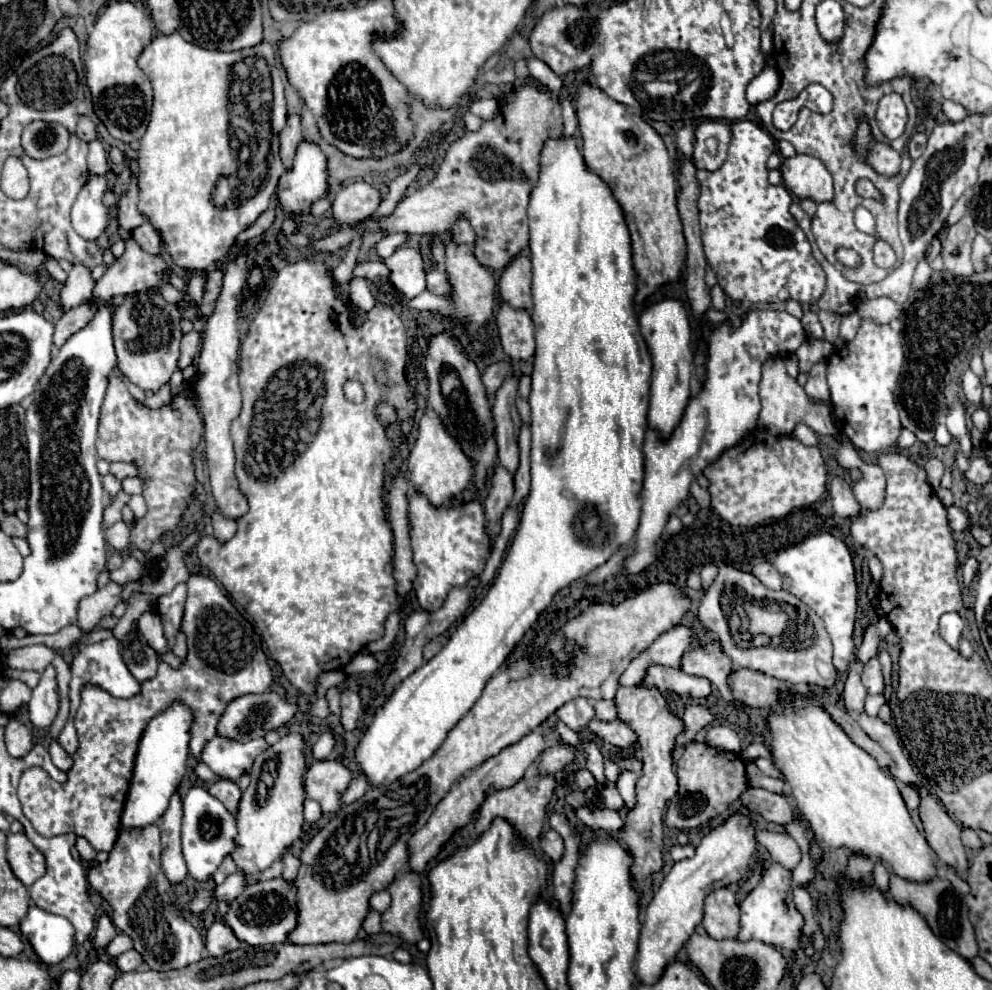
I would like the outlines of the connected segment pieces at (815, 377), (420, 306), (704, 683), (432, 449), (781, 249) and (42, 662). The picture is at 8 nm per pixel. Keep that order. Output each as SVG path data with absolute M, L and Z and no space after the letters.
M819 362L811 368L811 374L805 384L805 392L811 404L827 404L831 400L827 378L825 378L825 362Z
M457 218L453 228L451 228L451 240L447 244L447 260L445 260L445 264L449 268L449 278L451 278L449 282L453 284L453 300L437 298L437 296L431 296L431 294L421 294L417 298L408 300L404 306L418 311L438 311L443 312L443 314L451 314L451 316L457 316L463 322L485 324L491 318L491 312L493 312L495 278L493 278L491 270L475 258L475 254L473 254L475 244L477 244L477 236L475 236L473 228L469 226L469 220L467 218Z
M651 664L647 668L643 686L657 688L659 694L667 700L667 710L673 716L683 714L683 706L679 700L675 700L675 696L691 698L691 700L711 696L711 682L707 678L691 676L691 674L685 674L681 668L661 666L661 664Z
M427 412L419 420L419 434L417 434L415 446L411 448L405 474L417 490L421 490L425 496L429 496L431 504L441 506L449 498L455 498L457 494L461 494L463 488L469 484L469 480L473 476L473 462L461 450L457 440L449 434L443 420L435 412Z
M738 120L731 124L731 144L725 164L717 172L697 170L701 184L699 194L699 224L701 240L707 260L711 262L721 288L733 298L751 304L783 304L787 300L797 300L801 304L813 306L821 292L825 290L825 272L821 264L813 258L811 244L793 214L789 212L791 194L785 186L771 186L767 182L767 158L777 150L775 140L769 132L759 128L749 120Z
M35 644L35 646L25 646L25 648L17 648L11 650L5 658L9 668L17 668L17 670L35 670L35 672L43 672L47 664L51 664L55 658L55 650L43 644Z

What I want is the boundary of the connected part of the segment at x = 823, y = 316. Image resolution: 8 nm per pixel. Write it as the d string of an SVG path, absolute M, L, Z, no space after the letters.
M819 310L817 312L821 324L823 324L823 330L825 330L825 340L833 346L837 346L837 340L839 340L839 322L841 322L841 316L839 314L833 314L833 312L825 312L825 310Z

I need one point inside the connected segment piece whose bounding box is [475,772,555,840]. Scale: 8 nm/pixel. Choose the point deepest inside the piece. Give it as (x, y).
(524, 804)

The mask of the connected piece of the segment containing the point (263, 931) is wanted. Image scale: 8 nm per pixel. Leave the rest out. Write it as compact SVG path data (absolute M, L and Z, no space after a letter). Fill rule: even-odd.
M273 878L265 882L249 884L231 904L229 912L223 916L223 922L233 930L233 934L251 946L281 944L287 940L287 934L295 928L295 888L283 878Z

